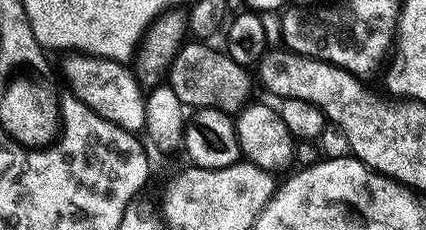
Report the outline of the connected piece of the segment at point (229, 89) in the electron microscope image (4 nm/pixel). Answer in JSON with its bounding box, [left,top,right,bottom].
[166,40,254,116]

